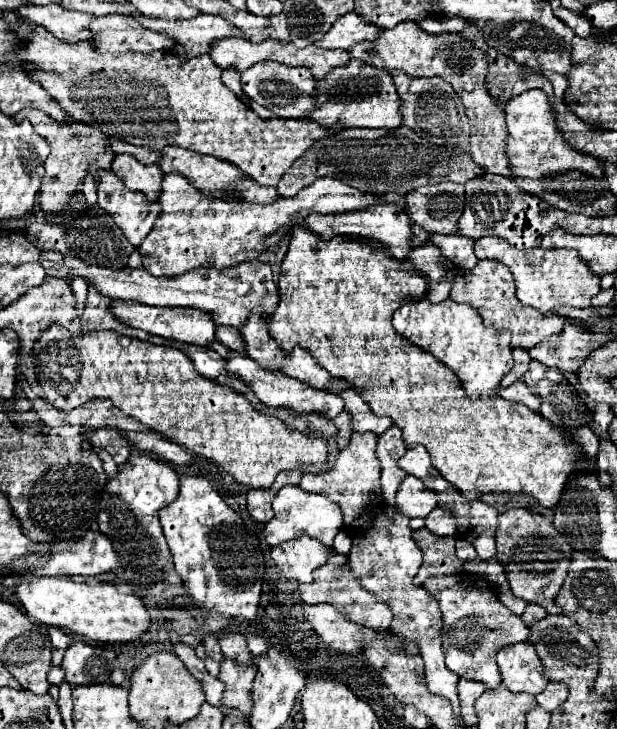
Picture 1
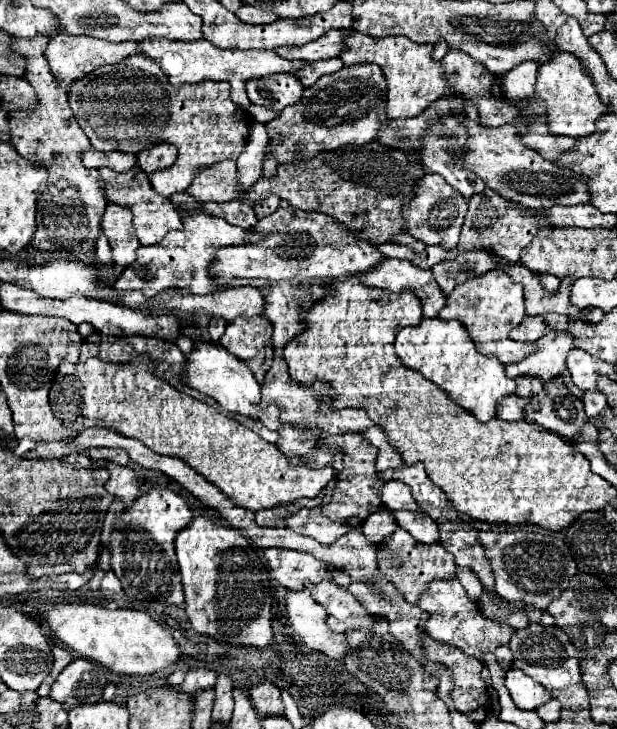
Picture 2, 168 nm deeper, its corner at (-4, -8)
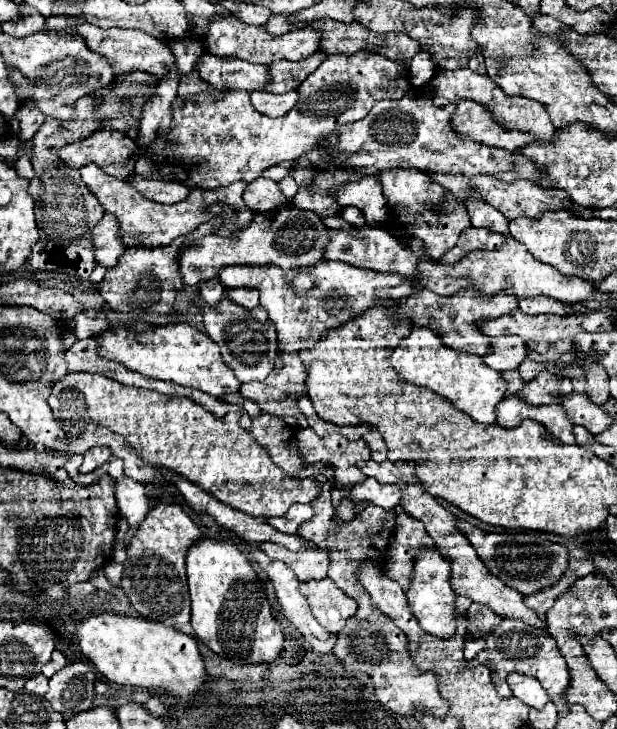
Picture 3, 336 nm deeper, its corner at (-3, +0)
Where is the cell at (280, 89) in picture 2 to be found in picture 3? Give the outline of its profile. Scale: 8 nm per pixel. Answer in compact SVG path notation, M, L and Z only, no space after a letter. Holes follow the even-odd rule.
M202 54L196 62L196 72L200 78L224 90L264 90L268 84L268 68L262 64L244 62L238 58L220 58L212 54Z

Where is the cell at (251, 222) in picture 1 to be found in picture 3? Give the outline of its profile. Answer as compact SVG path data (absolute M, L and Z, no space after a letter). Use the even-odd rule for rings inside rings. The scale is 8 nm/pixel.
M212 218L208 224L200 226L200 230L194 230L186 238L176 238L172 246L162 246L156 250L148 248L136 248L136 250L126 250L118 264L114 268L106 270L104 280L98 284L98 292L104 298L106 306L112 312L136 312L136 314L168 314L172 308L176 296L182 292L184 282L180 278L176 254L180 252L180 244L198 236L210 234L216 226L220 226L222 218Z

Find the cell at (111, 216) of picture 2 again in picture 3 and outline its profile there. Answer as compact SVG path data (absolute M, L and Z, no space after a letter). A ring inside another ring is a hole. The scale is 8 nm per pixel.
M104 214L102 220L92 230L92 246L94 260L104 268L112 268L118 262L118 256L124 252L120 240L116 238L116 218L112 214Z

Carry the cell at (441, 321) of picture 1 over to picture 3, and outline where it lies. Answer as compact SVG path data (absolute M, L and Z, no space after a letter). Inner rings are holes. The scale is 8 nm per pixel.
M412 328L410 336L400 340L400 346L392 352L390 364L408 384L424 386L436 392L438 396L444 396L452 406L468 414L472 420L482 424L496 422L494 410L496 410L496 404L504 398L506 386L504 382L500 382L500 372L488 370L488 366L480 362L480 356L448 350L446 346L440 346L440 338L436 338L432 330Z

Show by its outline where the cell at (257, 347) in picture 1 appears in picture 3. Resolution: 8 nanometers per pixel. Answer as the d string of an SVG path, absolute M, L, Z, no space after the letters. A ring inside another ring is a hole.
M228 292L222 294L220 302L216 306L208 306L200 296L194 298L196 306L202 312L202 322L206 326L206 334L222 348L222 358L228 368L234 370L236 378L240 382L250 380L262 380L266 378L274 368L274 358L278 352L278 338L276 328L268 320L268 312L258 306L256 310L248 310L228 298Z

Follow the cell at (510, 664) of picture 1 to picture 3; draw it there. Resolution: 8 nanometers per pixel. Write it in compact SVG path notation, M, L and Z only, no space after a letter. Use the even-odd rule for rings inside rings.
M510 674L506 678L512 694L516 698L520 698L524 704L536 708L536 710L542 710L548 702L548 694L546 690L542 688L542 684L532 678L532 676L526 676L526 674Z

